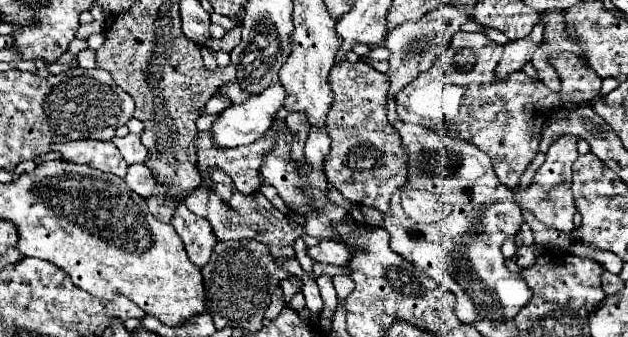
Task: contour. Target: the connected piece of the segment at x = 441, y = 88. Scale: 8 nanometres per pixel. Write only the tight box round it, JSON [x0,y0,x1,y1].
[395,31,601,189]

